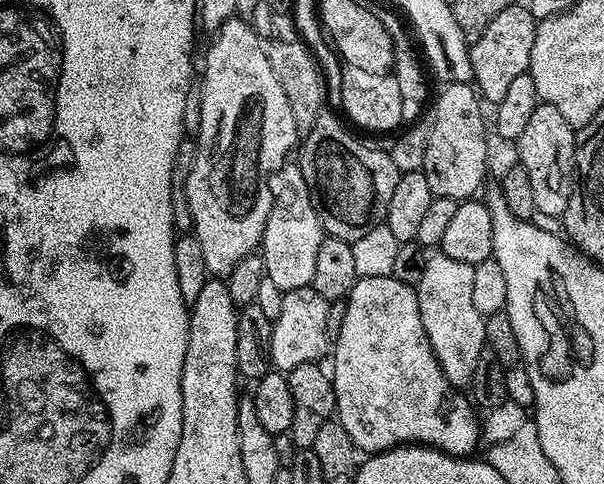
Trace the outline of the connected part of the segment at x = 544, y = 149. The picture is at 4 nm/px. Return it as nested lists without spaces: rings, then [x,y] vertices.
[[[546,103],[536,105],[534,115],[526,125],[526,130],[514,142],[518,155],[518,163],[526,170],[530,177],[530,187],[534,193],[534,206],[542,217],[563,217],[568,199],[572,197],[574,187],[574,161],[576,158],[576,132],[554,110],[554,106]]]

